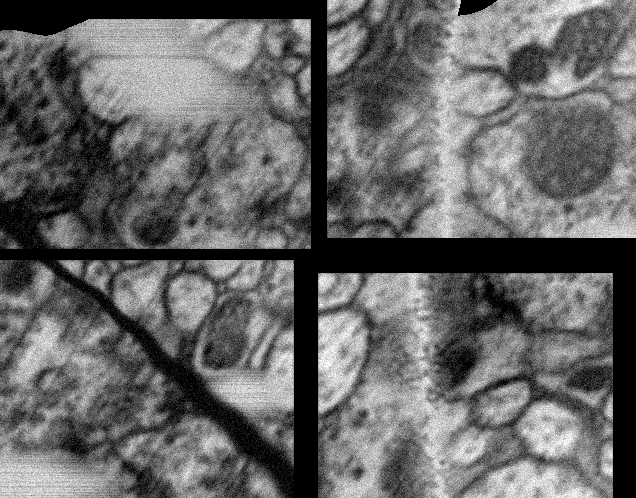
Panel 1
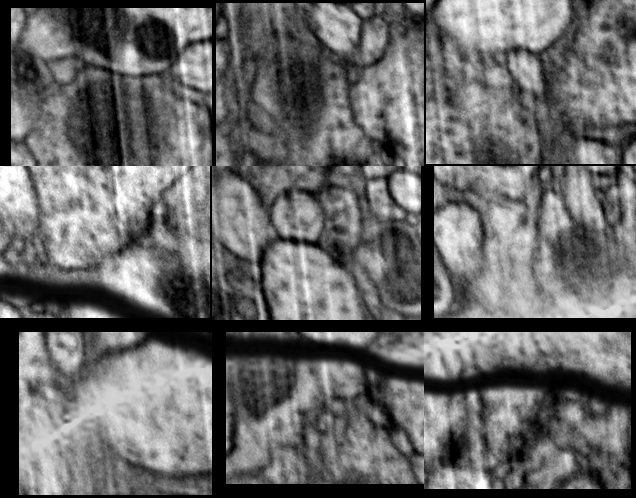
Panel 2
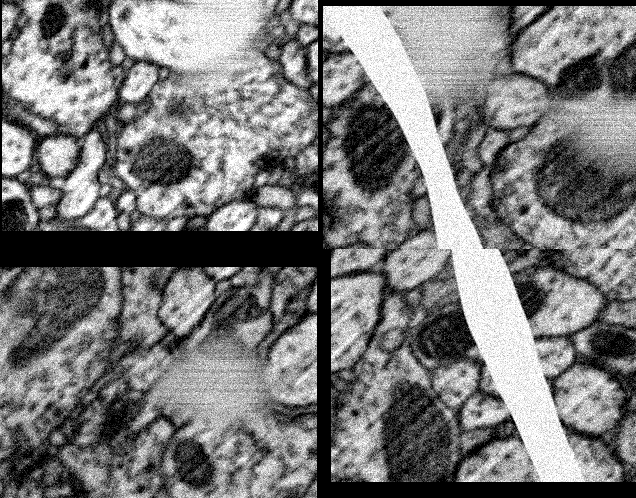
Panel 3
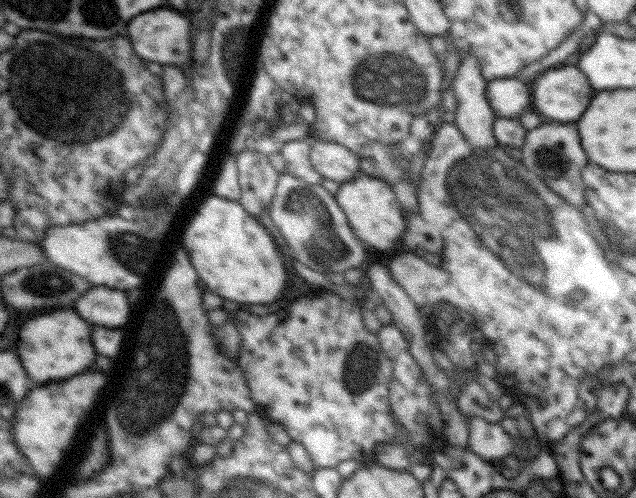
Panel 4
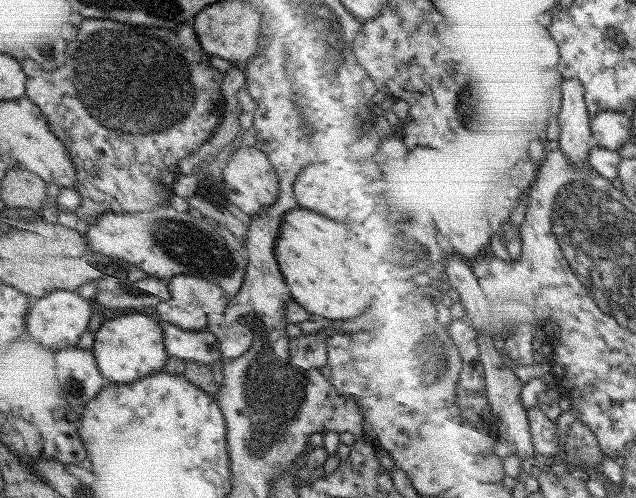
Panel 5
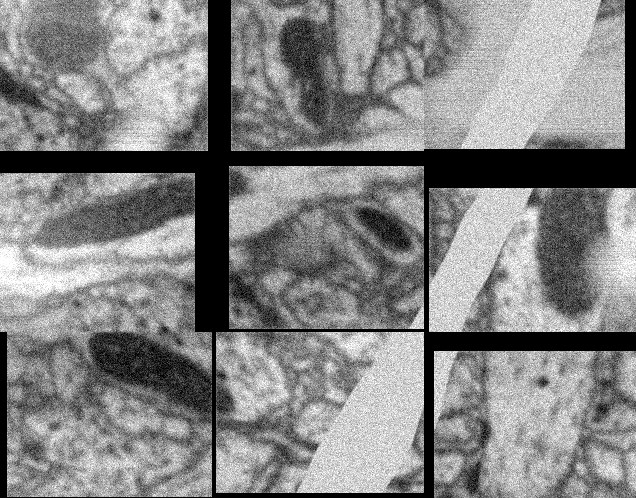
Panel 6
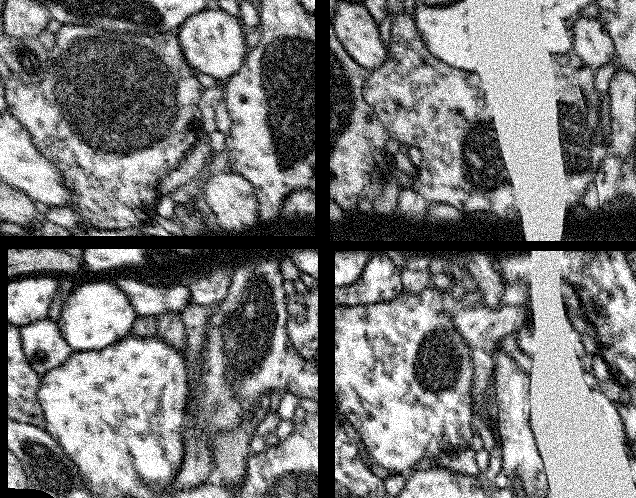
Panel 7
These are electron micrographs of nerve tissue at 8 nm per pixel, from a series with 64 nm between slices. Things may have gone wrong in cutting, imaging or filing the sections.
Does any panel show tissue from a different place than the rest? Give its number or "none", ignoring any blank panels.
6

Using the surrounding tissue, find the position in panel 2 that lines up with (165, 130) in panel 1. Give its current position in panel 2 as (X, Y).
(485, 60)

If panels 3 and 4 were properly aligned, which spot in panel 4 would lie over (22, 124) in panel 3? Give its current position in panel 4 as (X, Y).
(549, 69)

